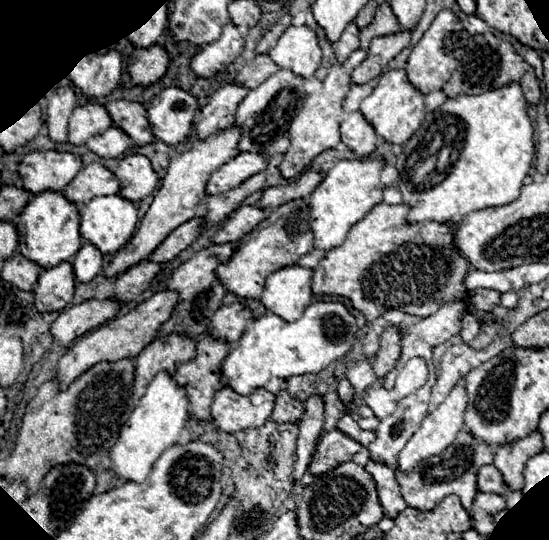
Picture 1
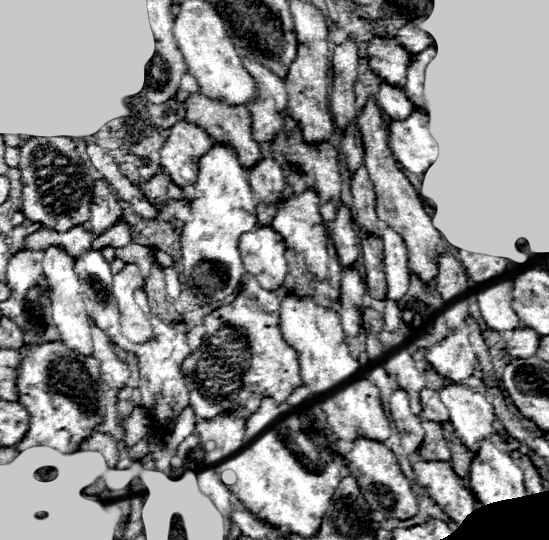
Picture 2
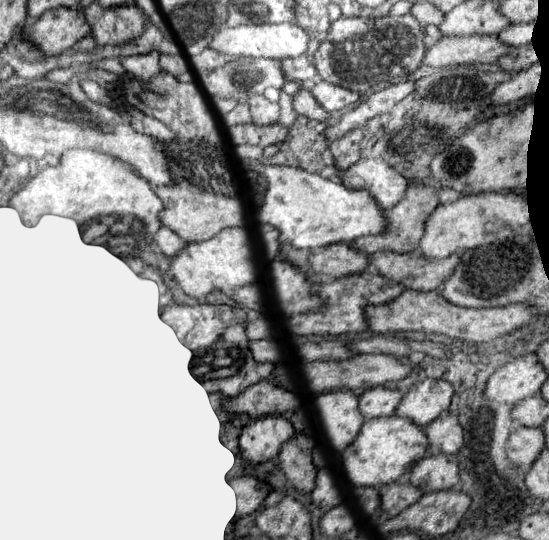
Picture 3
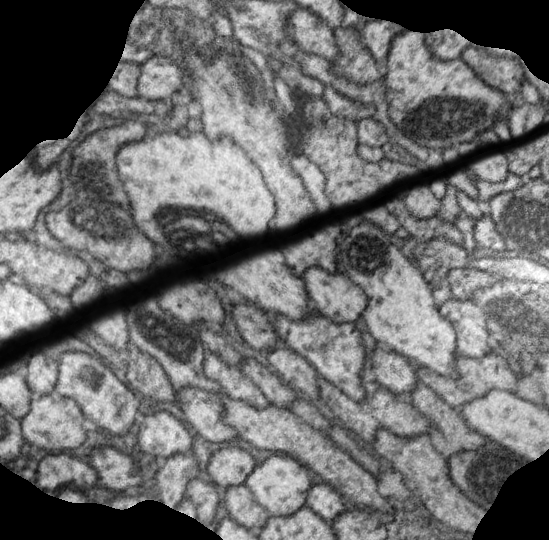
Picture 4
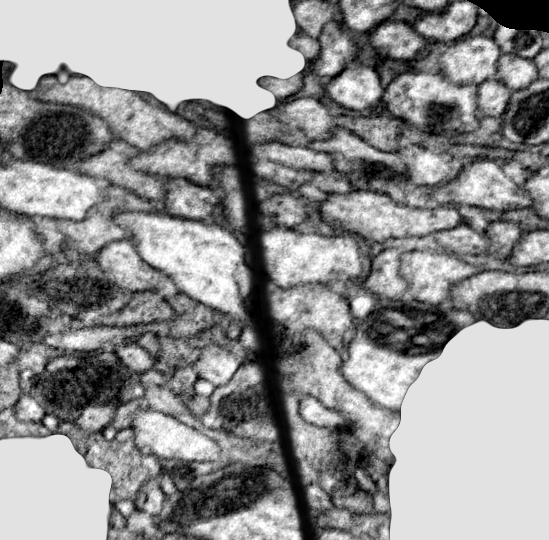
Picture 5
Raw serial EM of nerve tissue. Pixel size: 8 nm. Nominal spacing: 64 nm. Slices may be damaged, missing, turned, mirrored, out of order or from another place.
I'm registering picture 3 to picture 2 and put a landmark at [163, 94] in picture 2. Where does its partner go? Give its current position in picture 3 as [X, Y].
[430, 172]

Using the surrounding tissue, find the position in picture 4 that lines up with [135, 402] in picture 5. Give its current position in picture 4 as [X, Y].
[502, 196]

